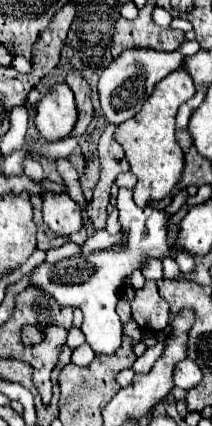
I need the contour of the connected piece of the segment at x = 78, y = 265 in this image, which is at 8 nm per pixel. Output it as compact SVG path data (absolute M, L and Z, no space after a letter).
M119 189L117 197L117 209L119 209L119 221L125 233L125 245L119 251L95 251L89 255L63 259L57 265L41 263L33 269L31 285L41 287L45 293L53 295L57 303L69 305L69 307L81 307L85 321L85 339L93 347L95 353L107 353L111 355L121 347L123 339L123 325L119 321L119 315L115 313L117 301L119 301L119 287L129 279L129 275L135 269L141 269L145 265L147 257L165 259L169 253L167 245L167 221L169 215L165 211L157 211L153 207L137 207L133 203L133 193L129 189Z

